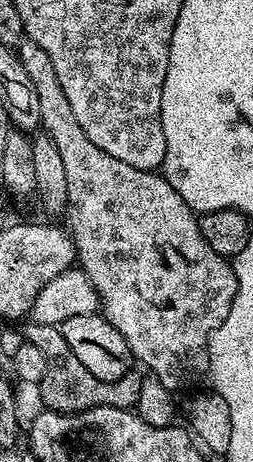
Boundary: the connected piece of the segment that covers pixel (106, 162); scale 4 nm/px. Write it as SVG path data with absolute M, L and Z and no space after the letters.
M30 39L20 41L17 52L22 65L25 67L25 72L29 74L29 79L33 79L33 91L37 91L37 103L41 106L39 123L42 132L47 133L49 139L53 139L53 143L57 143L57 152L61 154L61 160L65 167L65 183L69 183L65 225L75 244L78 268L83 270L84 275L89 279L89 283L93 283L93 287L97 291L102 316L106 317L109 323L113 323L113 327L117 327L117 331L121 331L125 343L129 343L132 358L138 364L140 361L147 368L146 372L150 376L156 377L166 389L172 391L190 390L191 386L198 385L204 380L205 355L211 333L227 318L229 307L233 307L233 299L237 291L237 279L232 262L226 257L217 255L217 251L213 251L213 247L209 247L209 243L205 243L205 235L201 235L201 227L195 210L187 206L185 199L181 199L181 195L177 195L177 191L173 191L173 187L168 183L166 177L149 169L129 167L129 163L121 163L121 159L113 159L113 155L105 155L105 151L101 151L101 147L97 147L97 143L93 143L89 139L89 135L85 135L85 131L81 131L81 123L77 123L77 119L73 119L73 107L69 107L69 99L65 99L65 91L61 91L61 82L57 80L57 71L53 67L53 62L50 61L48 53L41 51L41 47L37 47L37 43L33 43Z

